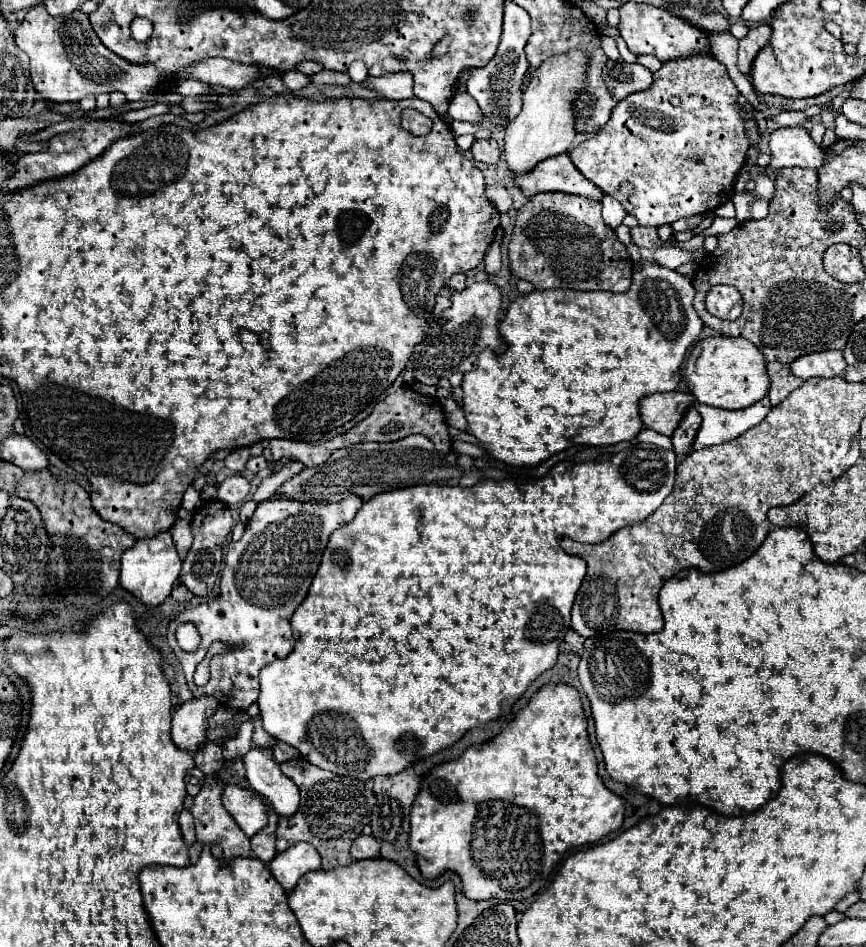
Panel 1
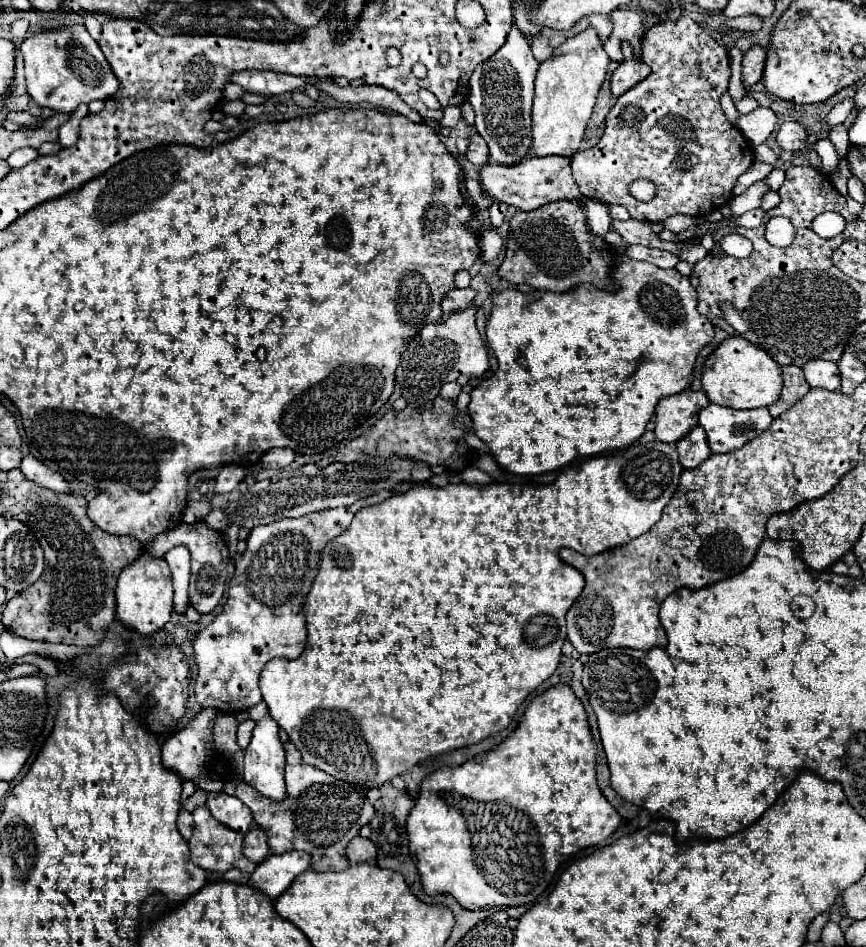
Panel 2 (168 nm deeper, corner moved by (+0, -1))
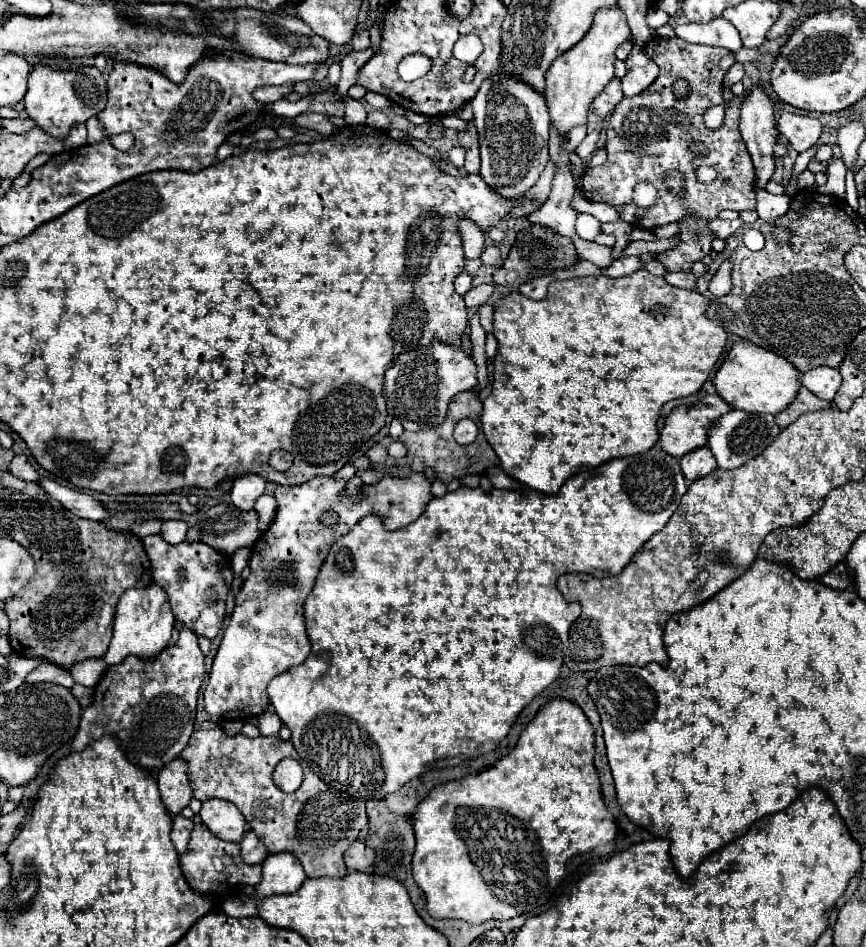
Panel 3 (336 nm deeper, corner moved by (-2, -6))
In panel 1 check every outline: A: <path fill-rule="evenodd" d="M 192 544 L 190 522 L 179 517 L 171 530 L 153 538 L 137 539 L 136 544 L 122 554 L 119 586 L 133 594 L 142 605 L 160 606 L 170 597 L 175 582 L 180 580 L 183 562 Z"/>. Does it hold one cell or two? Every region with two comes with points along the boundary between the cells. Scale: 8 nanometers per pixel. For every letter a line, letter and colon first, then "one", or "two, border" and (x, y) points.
A: two, border (170, 531), (174, 550), (182, 562)

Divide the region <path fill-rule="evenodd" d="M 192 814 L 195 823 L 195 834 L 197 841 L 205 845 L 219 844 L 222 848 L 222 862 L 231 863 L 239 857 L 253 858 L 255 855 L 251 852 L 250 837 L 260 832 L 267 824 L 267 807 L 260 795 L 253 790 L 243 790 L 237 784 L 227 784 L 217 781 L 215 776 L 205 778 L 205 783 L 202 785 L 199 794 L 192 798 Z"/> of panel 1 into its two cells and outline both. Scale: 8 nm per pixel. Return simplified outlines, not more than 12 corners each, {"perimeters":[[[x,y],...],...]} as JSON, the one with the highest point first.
{"perimeters":[[[206,777],[189,810],[197,841],[222,862],[253,858],[250,837],[222,807],[225,783]],[[223,788],[221,802],[246,836],[266,826],[256,791]]]}

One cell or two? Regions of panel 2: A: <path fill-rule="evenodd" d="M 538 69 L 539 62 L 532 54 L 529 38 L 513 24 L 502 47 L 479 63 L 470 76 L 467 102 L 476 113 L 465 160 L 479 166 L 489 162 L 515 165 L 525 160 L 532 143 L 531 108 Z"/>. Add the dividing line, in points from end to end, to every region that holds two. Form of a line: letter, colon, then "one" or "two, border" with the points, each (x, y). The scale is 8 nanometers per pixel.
A: two, border (473, 131), (476, 131), (485, 140), (489, 150), (490, 161)

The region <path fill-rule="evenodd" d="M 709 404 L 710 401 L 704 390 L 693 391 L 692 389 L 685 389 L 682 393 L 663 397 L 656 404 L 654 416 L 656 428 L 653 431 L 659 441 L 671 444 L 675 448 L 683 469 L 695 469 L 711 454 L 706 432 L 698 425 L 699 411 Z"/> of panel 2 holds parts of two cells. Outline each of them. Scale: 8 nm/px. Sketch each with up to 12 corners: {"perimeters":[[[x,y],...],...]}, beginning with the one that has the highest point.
{"perimeters":[[[704,390],[659,399],[659,441],[676,444],[710,404]],[[693,427],[672,446],[683,469],[711,454],[706,432]]]}

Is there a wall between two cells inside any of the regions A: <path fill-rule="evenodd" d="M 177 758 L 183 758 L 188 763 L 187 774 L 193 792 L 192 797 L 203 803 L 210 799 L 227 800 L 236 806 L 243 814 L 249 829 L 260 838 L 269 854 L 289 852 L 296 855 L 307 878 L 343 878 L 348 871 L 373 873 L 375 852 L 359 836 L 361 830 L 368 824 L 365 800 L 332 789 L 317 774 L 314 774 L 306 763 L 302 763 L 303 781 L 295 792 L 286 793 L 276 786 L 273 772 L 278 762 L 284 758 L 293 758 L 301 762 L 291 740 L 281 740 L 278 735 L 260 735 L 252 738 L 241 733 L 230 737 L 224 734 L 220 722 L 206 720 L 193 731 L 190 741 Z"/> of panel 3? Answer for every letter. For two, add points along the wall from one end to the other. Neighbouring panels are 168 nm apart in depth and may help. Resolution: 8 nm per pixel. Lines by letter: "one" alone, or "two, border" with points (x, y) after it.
A: two, border (359, 838), (342, 854), (343, 862), (348, 870)

